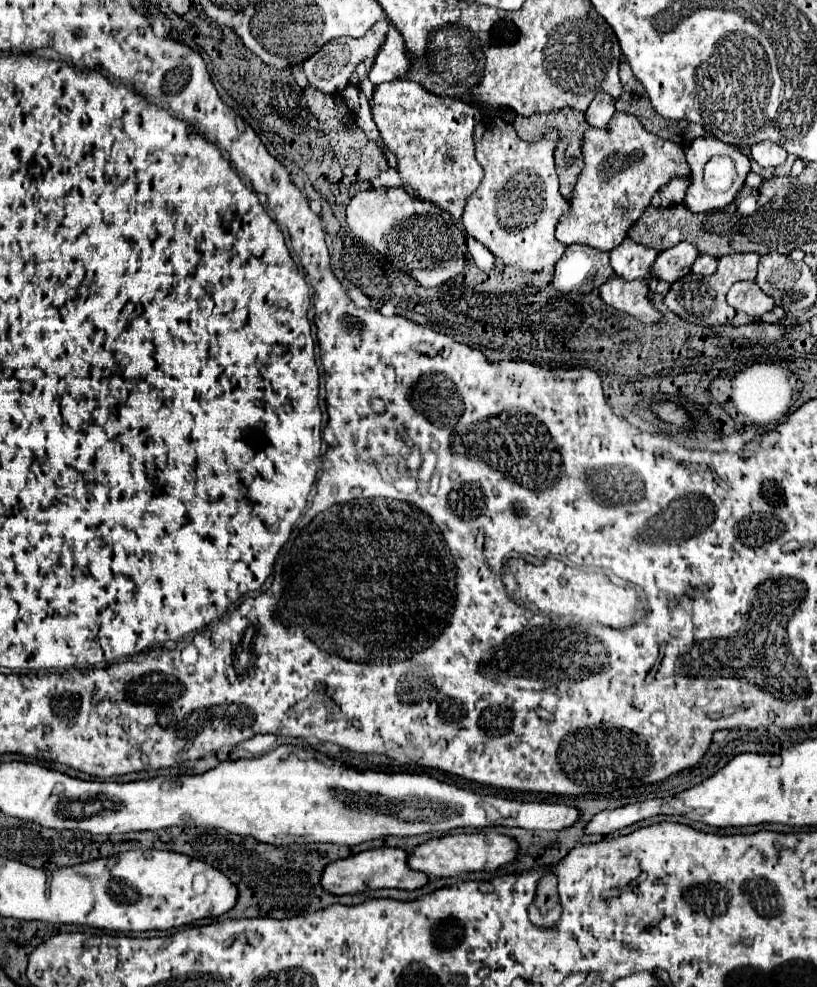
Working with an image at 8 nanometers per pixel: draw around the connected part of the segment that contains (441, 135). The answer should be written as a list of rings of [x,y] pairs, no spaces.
[[[392,80],[376,86],[374,100],[374,122],[388,148],[398,156],[402,186],[416,188],[420,198],[460,218],[466,198],[484,176],[482,166],[474,158],[472,142],[474,126],[482,118],[480,110],[456,98],[434,96],[412,80]]]

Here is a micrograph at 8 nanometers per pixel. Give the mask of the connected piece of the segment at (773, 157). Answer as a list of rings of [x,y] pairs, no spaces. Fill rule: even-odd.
[[[768,140],[752,146],[752,160],[756,164],[760,164],[762,168],[776,168],[786,160],[786,156],[788,154],[786,154],[784,148],[780,148],[774,142],[768,142]]]

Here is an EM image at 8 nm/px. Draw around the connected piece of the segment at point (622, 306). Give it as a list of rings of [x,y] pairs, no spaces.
[[[614,276],[600,286],[600,298],[604,304],[622,314],[644,318],[646,324],[658,324],[662,320],[662,312],[650,302],[648,282],[644,280],[624,282],[622,278]]]

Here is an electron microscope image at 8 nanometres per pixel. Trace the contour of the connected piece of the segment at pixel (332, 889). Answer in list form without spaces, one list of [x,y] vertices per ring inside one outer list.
[[[376,848],[366,850],[346,860],[336,860],[326,866],[322,874],[322,888],[330,894],[344,896],[344,894],[360,894],[366,890],[380,890],[380,888],[398,888],[398,890],[418,890],[428,884],[428,876],[412,870],[408,866],[408,852],[400,848]]]

